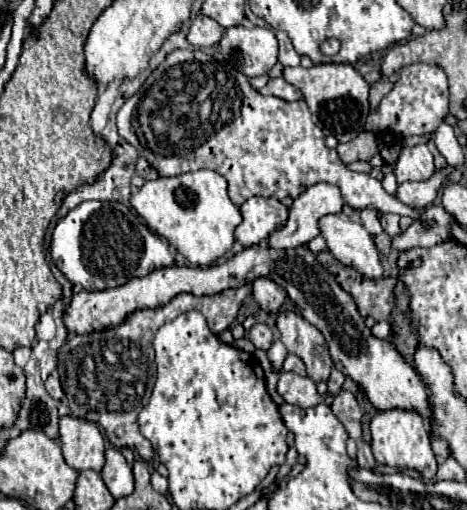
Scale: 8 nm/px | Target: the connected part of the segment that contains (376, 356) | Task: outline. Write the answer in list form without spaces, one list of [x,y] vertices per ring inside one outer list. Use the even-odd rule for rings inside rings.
[[[252,245],[222,265],[210,267],[166,267],[148,273],[146,277],[128,281],[122,287],[104,289],[104,291],[76,291],[72,295],[70,305],[64,311],[64,325],[70,333],[90,335],[94,331],[102,331],[108,327],[120,325],[126,315],[136,309],[156,309],[166,305],[178,293],[192,295],[214,295],[222,293],[228,287],[240,287],[252,283],[256,277],[268,277],[286,289],[288,297],[296,303],[302,317],[316,325],[328,343],[330,357],[334,367],[344,375],[352,377],[358,385],[362,385],[370,403],[378,411],[386,409],[414,409],[422,417],[430,417],[430,401],[426,401],[426,385],[418,373],[402,359],[396,347],[390,341],[376,339],[360,317],[352,297],[334,281],[334,277],[316,261],[316,255],[308,247],[294,249],[272,249],[262,245]]]

